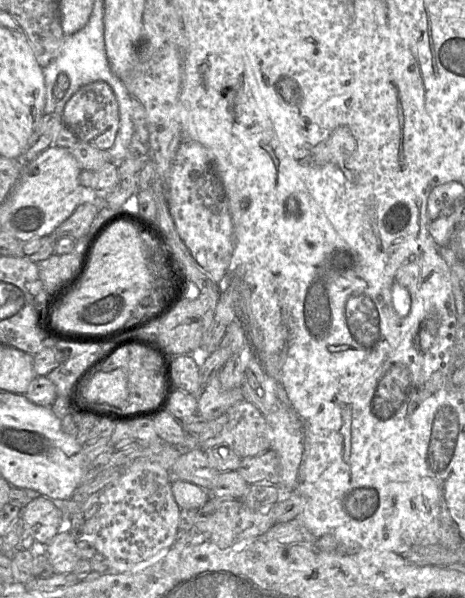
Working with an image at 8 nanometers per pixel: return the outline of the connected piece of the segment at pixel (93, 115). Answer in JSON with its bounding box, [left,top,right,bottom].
[62,81,119,149]

